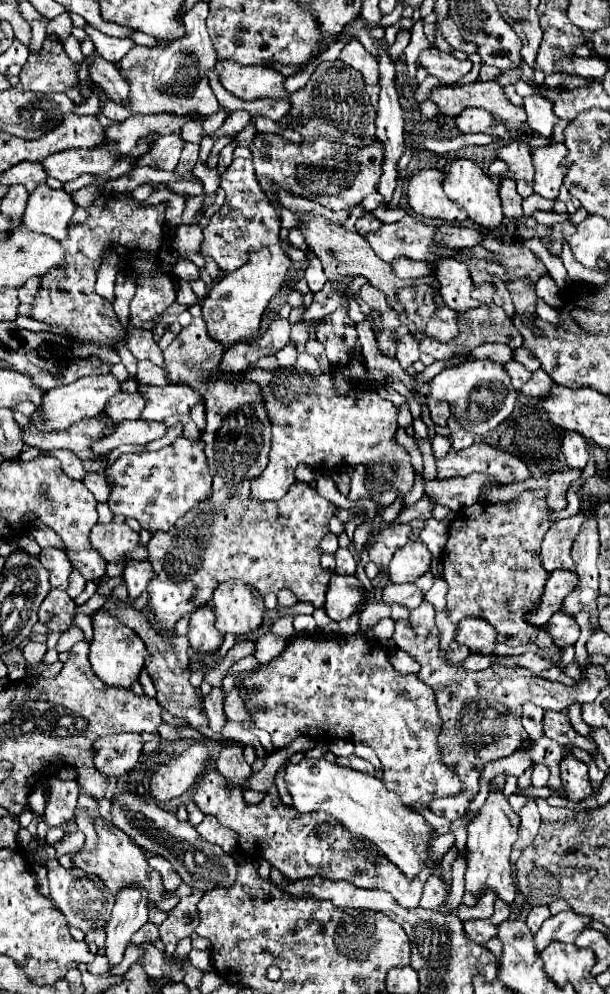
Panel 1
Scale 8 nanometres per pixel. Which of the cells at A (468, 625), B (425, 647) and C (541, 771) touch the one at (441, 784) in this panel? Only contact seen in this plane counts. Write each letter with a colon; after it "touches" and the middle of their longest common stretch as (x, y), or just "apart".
A: apart
B: touches (440, 747)
C: apart

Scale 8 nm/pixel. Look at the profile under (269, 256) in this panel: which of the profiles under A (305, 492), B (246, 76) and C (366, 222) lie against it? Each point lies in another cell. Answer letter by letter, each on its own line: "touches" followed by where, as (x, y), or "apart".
A: touches (210, 335)
B: apart
C: apart

